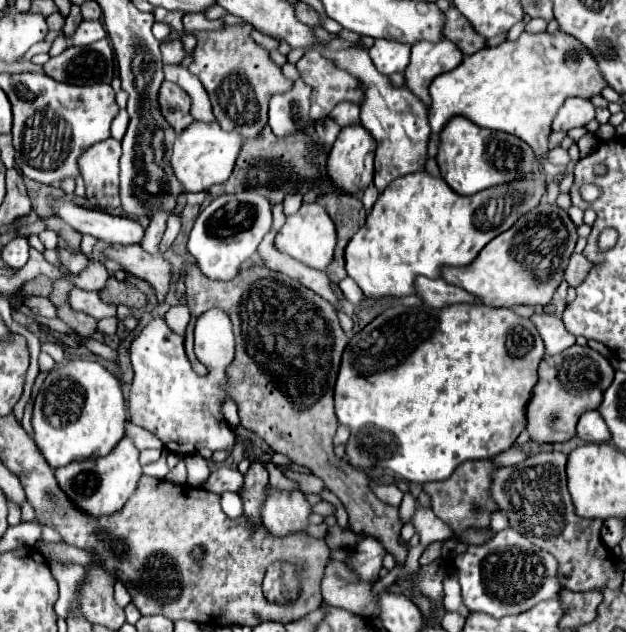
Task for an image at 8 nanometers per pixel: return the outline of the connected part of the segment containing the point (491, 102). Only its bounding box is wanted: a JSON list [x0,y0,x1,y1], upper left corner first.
[428,31,608,177]

